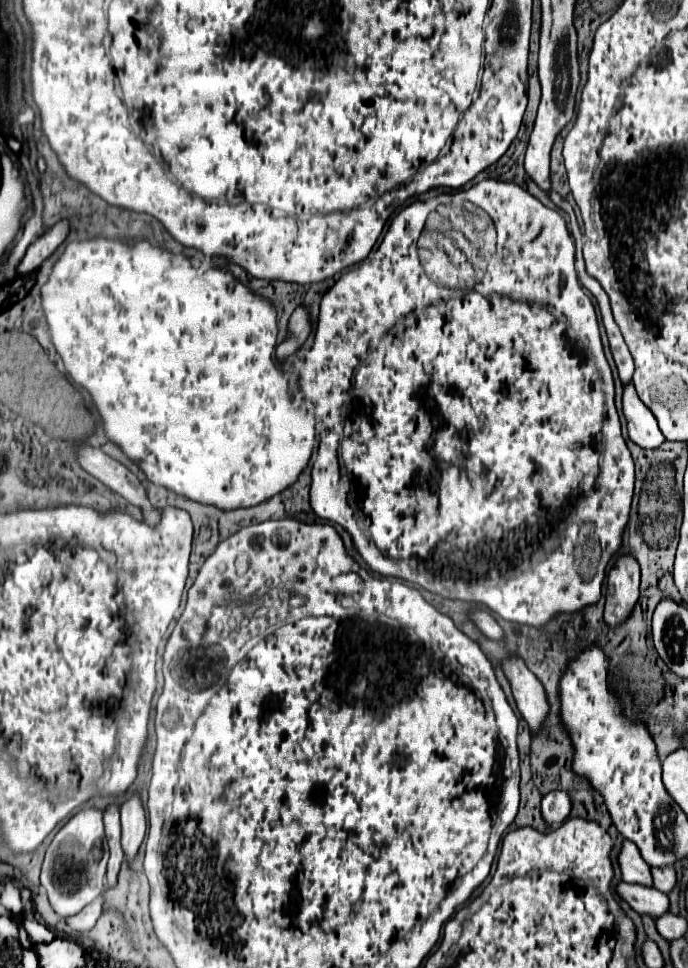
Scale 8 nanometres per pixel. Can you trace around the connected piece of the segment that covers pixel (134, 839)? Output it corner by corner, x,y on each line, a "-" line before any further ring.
139,794
125,800
121,804
121,846
125,854
125,862
131,864
137,856
137,850
145,836
145,810

